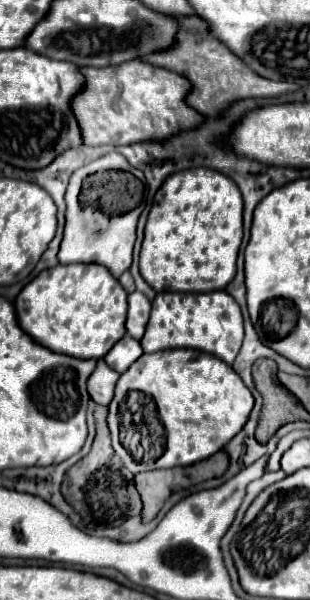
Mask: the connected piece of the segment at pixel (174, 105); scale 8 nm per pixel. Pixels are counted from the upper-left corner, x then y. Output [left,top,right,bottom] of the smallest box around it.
[72,61,204,145]

